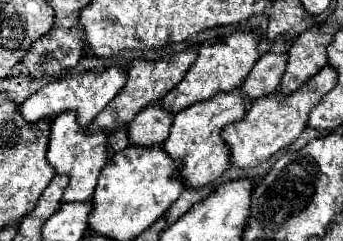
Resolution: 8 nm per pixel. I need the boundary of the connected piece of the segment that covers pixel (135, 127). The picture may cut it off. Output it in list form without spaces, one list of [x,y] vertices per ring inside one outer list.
[[[154,104],[150,108],[144,108],[142,114],[138,114],[128,124],[128,140],[134,146],[156,146],[162,144],[168,136],[168,130],[172,126],[172,114],[162,110],[160,104]]]

